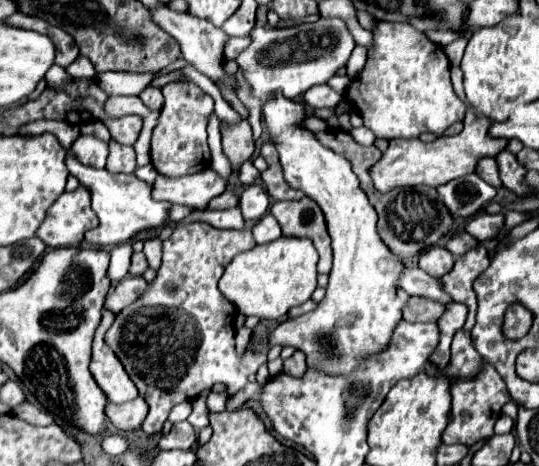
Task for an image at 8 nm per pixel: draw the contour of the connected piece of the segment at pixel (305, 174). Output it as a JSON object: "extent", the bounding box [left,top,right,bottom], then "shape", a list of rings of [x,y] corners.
{"extent":[263,96,411,374],"shape":[[[271,96],[267,104],[263,104],[263,116],[265,116],[265,126],[269,128],[271,140],[277,146],[281,166],[285,170],[285,182],[301,190],[305,196],[315,200],[319,208],[325,214],[325,220],[329,222],[329,236],[331,236],[331,246],[333,246],[333,268],[329,272],[329,286],[325,298],[317,304],[313,312],[307,312],[297,318],[287,318],[281,322],[273,332],[269,332],[269,348],[283,342],[285,346],[293,346],[297,350],[303,350],[307,356],[307,366],[309,368],[323,368],[327,374],[347,374],[349,368],[359,368],[367,356],[375,356],[375,352],[383,352],[387,344],[391,342],[393,328],[403,320],[403,308],[407,306],[407,300],[411,298],[407,292],[403,292],[397,282],[399,276],[405,270],[405,264],[379,240],[377,234],[377,212],[369,204],[365,192],[359,188],[359,178],[351,170],[349,160],[345,160],[341,154],[331,152],[329,148],[323,148],[319,144],[315,132],[307,130],[303,126],[307,112],[305,112],[305,102],[299,100],[287,100],[285,96]]]}

